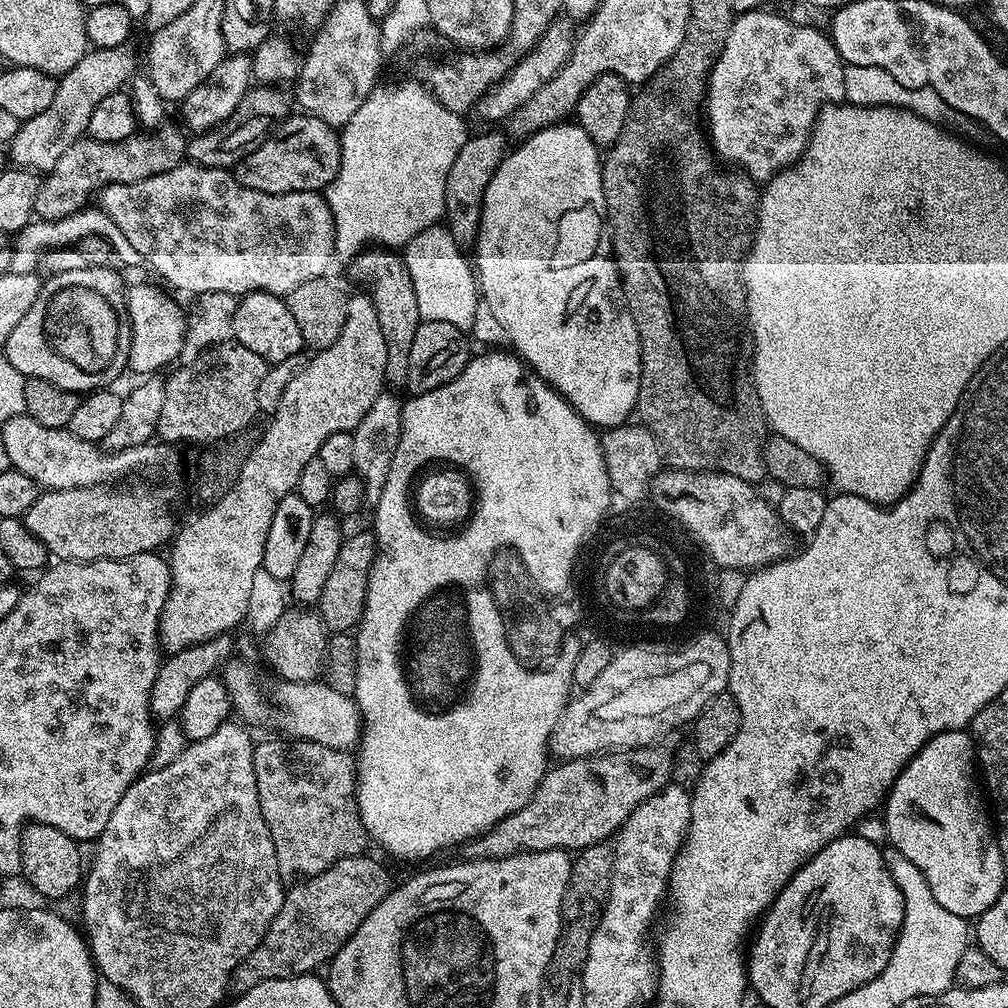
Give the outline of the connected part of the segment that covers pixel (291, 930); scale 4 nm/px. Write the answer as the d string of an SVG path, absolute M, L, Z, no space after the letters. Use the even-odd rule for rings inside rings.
M370 856L342 858L324 872L293 883L285 891L282 906L262 942L258 942L234 970L231 991L239 994L258 986L258 982L312 974L319 964L327 965L344 944L340 941L340 904L356 904L360 910L374 910L394 887L387 866L371 860Z

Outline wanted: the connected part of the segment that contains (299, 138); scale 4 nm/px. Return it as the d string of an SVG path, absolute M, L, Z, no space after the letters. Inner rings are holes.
M292 114L280 121L262 143L234 169L238 183L266 194L320 192L340 169L340 138L337 129L303 114Z

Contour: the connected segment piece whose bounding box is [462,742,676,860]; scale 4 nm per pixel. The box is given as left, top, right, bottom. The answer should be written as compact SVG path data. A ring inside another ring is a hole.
M657 742L646 748L626 748L613 750L594 756L583 756L578 760L564 760L560 765L549 767L542 782L534 790L530 802L514 814L502 818L502 822L475 836L463 845L462 856L465 860L497 860L513 856L519 852L541 852L542 850L579 850L586 846L605 843L630 818L630 814L642 802L668 787L672 779L672 763L676 748L668 742Z

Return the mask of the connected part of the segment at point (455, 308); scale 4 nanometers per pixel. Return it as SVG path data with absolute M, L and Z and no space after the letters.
M441 223L427 227L421 233L404 245L402 259L410 274L411 285L414 286L415 302L421 321L440 321L455 326L463 332L470 332L476 322L478 310L480 311L479 287L471 263L464 258L463 249L454 242L454 236L448 228Z

